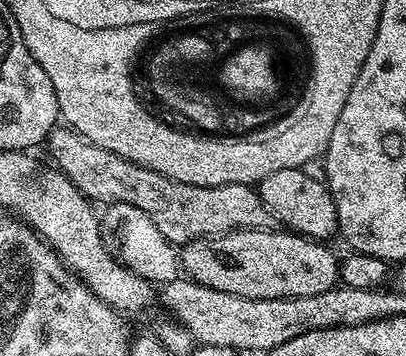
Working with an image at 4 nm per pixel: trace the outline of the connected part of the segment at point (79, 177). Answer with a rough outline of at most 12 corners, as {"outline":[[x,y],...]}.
{"outline":[[68,124],[52,165],[94,204],[133,204],[180,248],[274,225],[247,184],[196,186]]}

